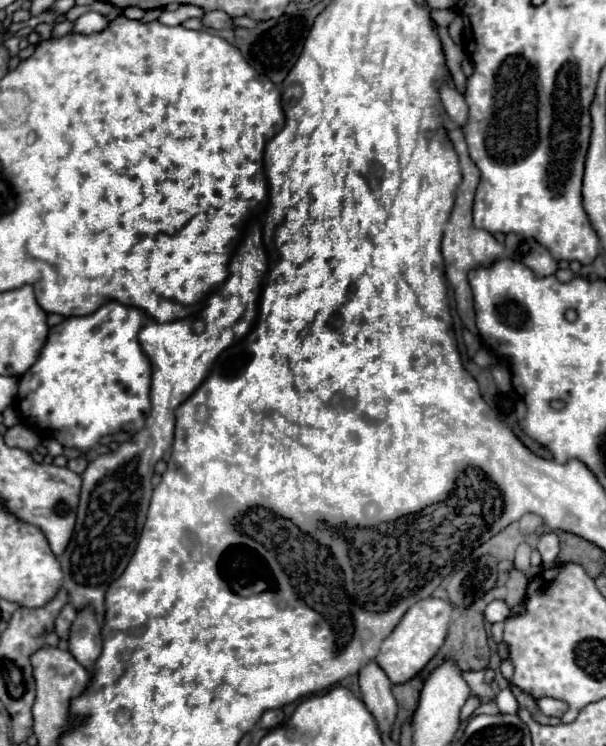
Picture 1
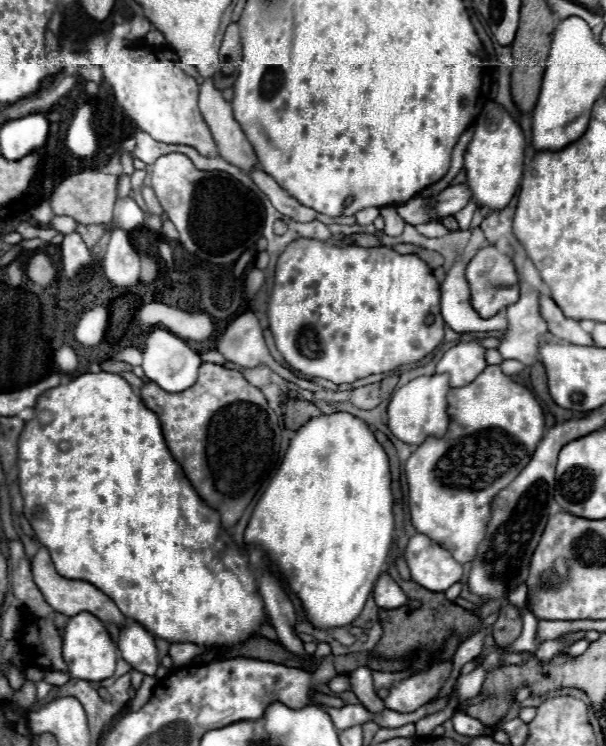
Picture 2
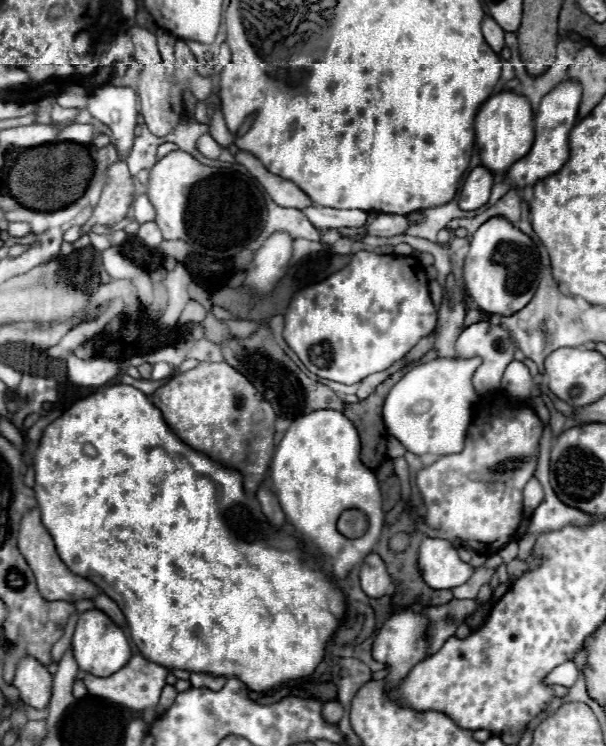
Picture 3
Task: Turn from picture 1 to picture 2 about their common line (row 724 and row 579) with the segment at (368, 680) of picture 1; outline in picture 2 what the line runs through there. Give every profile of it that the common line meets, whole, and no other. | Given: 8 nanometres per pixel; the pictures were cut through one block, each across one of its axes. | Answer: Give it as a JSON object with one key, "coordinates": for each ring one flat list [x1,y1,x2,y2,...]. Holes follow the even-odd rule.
{"coordinates":[[382,572,382,576,374,584,374,600,376,600,376,604,380,608,386,608,386,610,394,610,394,608,400,608,400,606,404,605,412,608,418,608,420,606,420,602,416,600,411,601,406,598,406,594,390,578,388,572]]}

